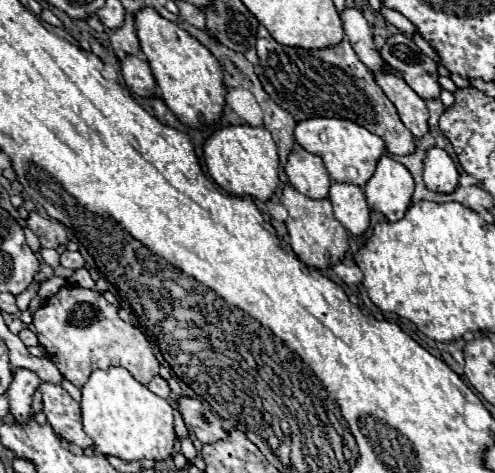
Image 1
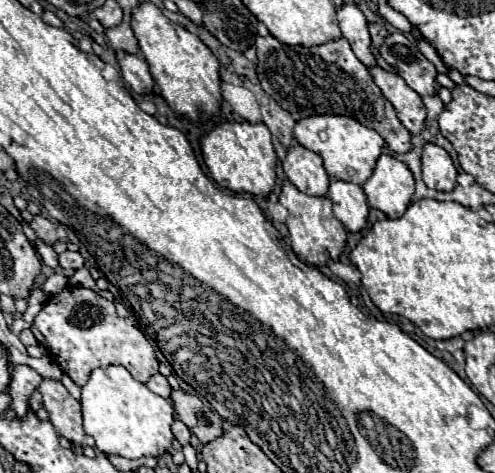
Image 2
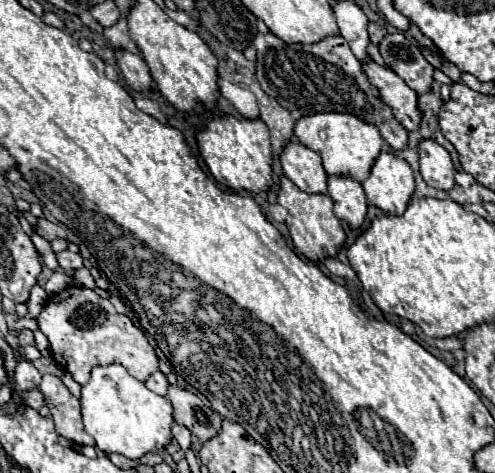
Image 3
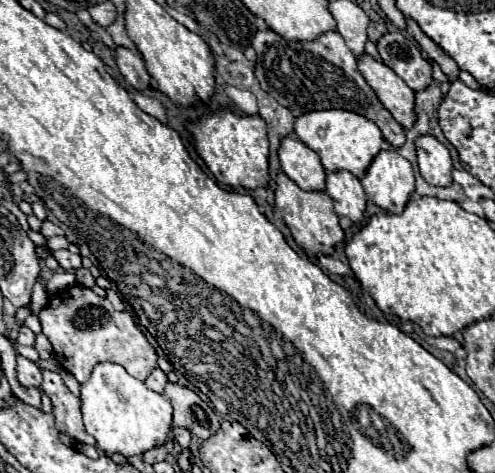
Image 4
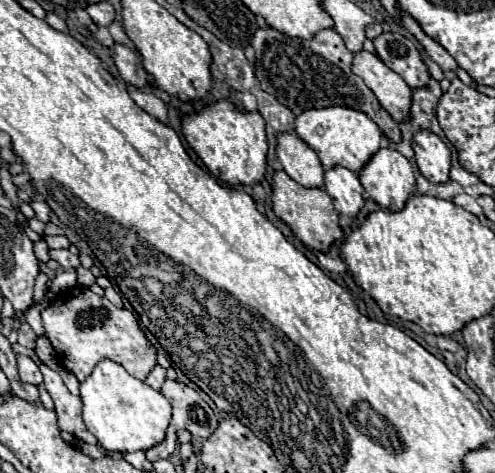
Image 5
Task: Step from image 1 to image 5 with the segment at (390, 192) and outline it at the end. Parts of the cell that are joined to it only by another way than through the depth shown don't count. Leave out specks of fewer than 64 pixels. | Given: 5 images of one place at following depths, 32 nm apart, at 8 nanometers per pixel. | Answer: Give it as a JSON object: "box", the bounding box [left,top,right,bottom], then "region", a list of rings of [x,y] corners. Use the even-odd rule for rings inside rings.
{"box":[360,148,414,212],"region":[[[380,148],[360,172],[360,182],[370,200],[398,212],[414,192],[412,164],[392,148]]]}

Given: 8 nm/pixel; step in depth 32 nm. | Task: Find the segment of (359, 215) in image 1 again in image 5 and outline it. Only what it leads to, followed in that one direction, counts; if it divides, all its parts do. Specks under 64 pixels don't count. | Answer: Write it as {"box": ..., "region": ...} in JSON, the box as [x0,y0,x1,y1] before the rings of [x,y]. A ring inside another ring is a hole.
{"box":[324,166,364,218],"region":[[[342,166],[330,168],[324,174],[324,188],[330,194],[338,214],[356,218],[364,206],[364,188],[358,176]]]}

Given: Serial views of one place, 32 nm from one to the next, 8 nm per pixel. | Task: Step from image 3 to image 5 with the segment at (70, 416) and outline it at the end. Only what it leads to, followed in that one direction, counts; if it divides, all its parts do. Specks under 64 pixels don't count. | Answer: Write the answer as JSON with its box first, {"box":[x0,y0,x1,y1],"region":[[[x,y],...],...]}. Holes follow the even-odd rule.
{"box":[38,364,98,444],"region":[[[38,364],[38,366],[40,366],[40,372],[44,374],[42,384],[54,400],[54,412],[58,416],[58,428],[64,432],[70,432],[72,436],[76,436],[82,442],[96,444],[98,440],[86,430],[86,426],[82,422],[82,400],[68,392],[68,388],[64,386],[58,372],[46,368],[44,364]]]}

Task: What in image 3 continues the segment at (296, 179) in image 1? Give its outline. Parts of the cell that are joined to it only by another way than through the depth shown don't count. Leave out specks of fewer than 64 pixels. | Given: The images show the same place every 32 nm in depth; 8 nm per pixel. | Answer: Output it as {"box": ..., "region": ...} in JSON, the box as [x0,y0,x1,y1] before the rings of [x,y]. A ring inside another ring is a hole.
{"box":[280,142,328,194],"region":[[[290,142],[284,148],[284,154],[280,158],[284,174],[302,190],[308,194],[324,194],[328,184],[328,174],[322,166],[322,158],[306,148],[300,142]]]}

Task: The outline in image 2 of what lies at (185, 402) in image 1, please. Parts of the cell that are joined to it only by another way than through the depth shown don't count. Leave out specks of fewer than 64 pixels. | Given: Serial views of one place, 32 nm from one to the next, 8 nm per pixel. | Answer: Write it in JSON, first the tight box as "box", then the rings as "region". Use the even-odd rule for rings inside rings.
{"box":[170,390,222,444],"region":[[[174,390],[170,398],[180,420],[190,428],[192,434],[198,436],[202,444],[222,436],[222,418],[214,410],[206,410],[204,402],[198,396]]]}

